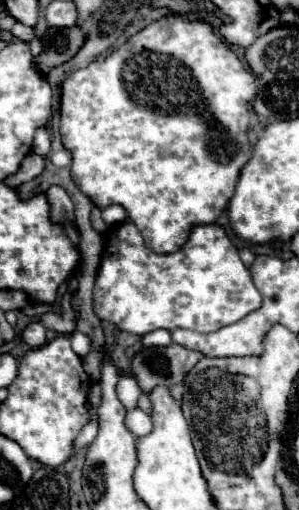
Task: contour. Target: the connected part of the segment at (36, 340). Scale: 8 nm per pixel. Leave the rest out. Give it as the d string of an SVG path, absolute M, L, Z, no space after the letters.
M33 321L23 331L23 341L31 347L41 347L45 343L45 327L39 321Z

